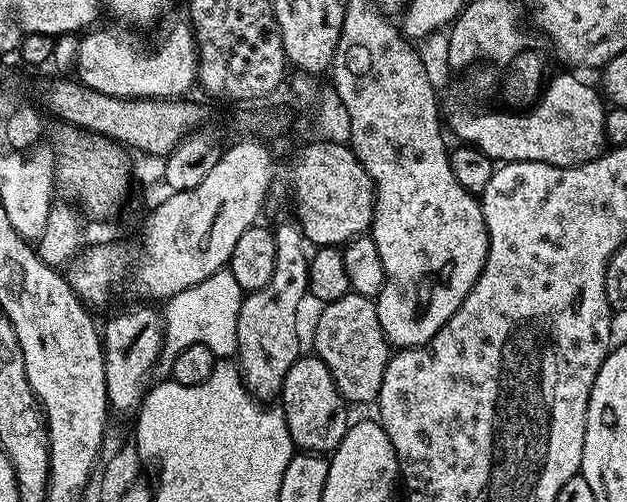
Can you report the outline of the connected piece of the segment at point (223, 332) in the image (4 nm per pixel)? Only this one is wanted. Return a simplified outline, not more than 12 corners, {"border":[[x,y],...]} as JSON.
{"border":[[231,270],[171,296],[167,350],[237,350],[245,289]]}

